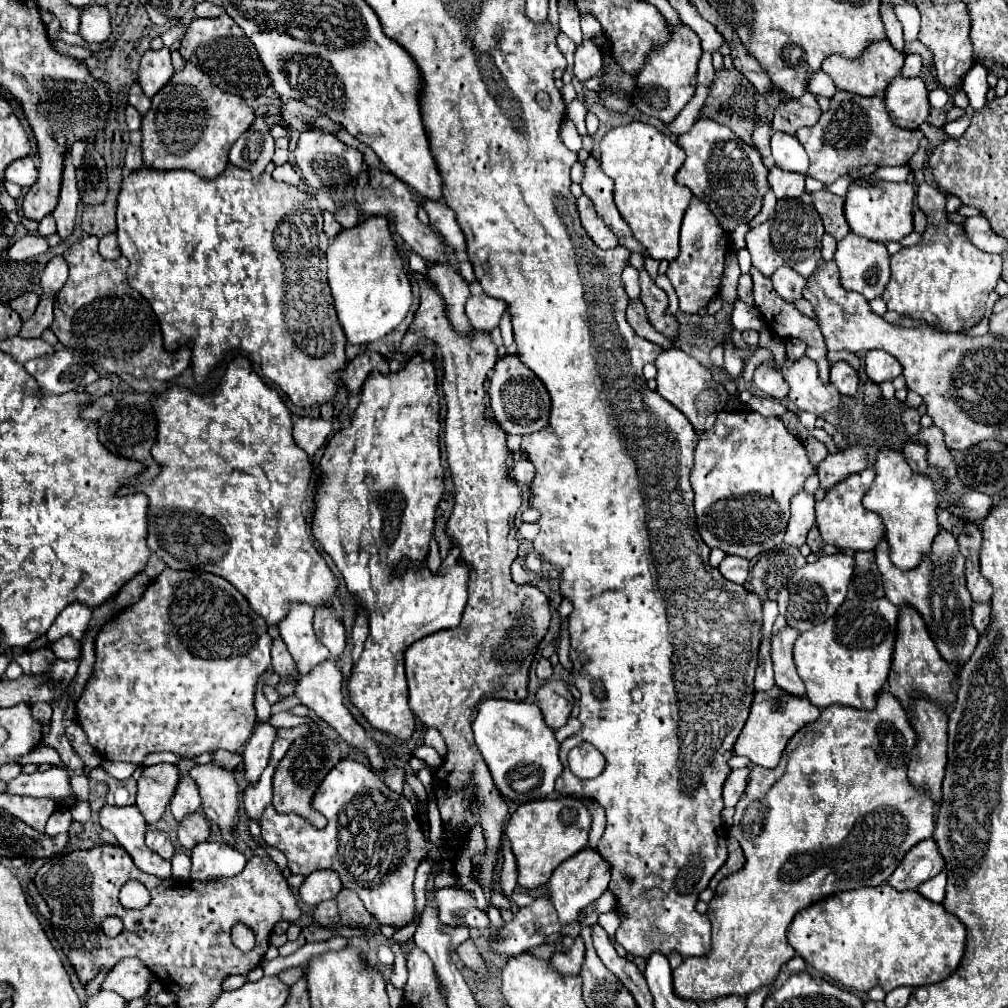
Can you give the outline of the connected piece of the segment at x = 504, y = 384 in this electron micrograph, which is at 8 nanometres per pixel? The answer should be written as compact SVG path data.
M515 354L497 360L489 380L489 398L491 398L491 410L507 434L523 436L539 432L549 424L549 412L551 412L549 392L545 384Z

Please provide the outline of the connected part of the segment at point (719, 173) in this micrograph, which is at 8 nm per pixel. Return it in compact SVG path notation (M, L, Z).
M699 118L687 134L677 138L677 144L685 152L685 162L675 174L675 180L705 200L725 232L733 232L739 224L751 222L761 210L763 194L769 190L767 168L759 152L737 138L727 126L709 118Z

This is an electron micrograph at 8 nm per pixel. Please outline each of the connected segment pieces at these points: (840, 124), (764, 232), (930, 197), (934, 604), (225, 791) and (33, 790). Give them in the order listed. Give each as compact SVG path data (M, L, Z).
M837 90L831 98L831 106L821 114L819 122L809 128L797 130L797 140L803 144L809 156L809 176L821 184L833 184L839 176L847 174L851 168L865 164L875 166L901 166L917 152L921 130L897 128L889 114L885 112L885 102L881 96L859 96L845 90Z
M801 198L777 200L775 216L747 232L747 250L751 254L753 266L771 276L779 266L791 266L801 276L809 276L821 258L821 236L825 234L821 218L815 206L805 204Z
M917 172L915 180L919 184L917 204L927 216L927 230L919 244L901 248L891 256L891 278L881 298L889 310L901 316L927 320L929 324L937 324L939 330L961 332L965 326L981 320L985 300L1001 278L1003 260L999 254L987 254L969 244L961 224L945 218L945 194L925 184L921 172Z
M939 526L939 532L931 544L931 550L921 558L921 562L913 570L899 570L893 566L889 560L889 544L885 538L875 546L873 550L877 568L883 576L883 586L885 586L885 596L893 604L911 604L925 620L931 638L937 644L939 654L947 662L967 662L969 656L973 654L979 634L971 622L971 596L965 586L965 556L959 552L957 538L953 536L951 530L945 530Z
M217 762L193 766L189 776L199 788L203 814L221 828L227 844L233 844L233 830L239 822L239 788L233 772Z
M49 768L47 772L19 774L11 782L7 782L7 794L25 794L33 798L51 796L65 804L73 804L75 796L69 784L69 774L65 768Z

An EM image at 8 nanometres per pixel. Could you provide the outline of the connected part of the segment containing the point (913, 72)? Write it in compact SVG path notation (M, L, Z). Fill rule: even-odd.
M909 54L909 56L905 56L905 66L903 66L901 74L903 76L919 76L921 68L923 68L921 56L919 54Z

